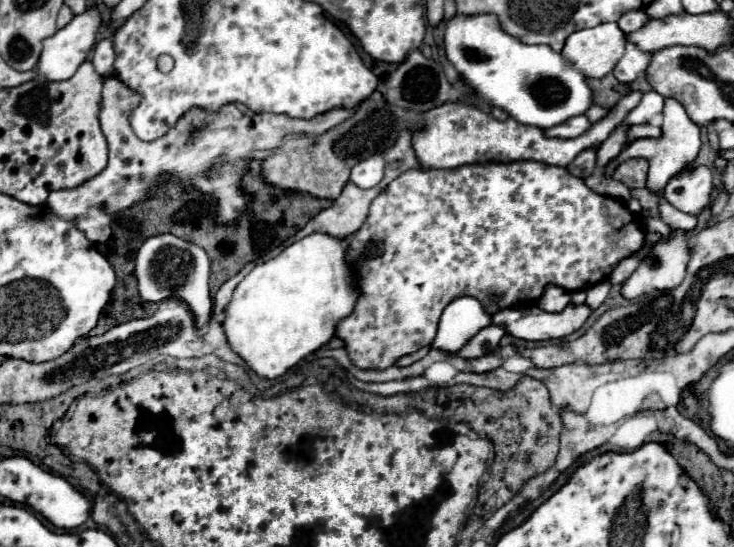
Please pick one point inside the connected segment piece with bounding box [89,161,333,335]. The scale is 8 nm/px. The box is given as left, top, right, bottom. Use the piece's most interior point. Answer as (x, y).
(274, 215)

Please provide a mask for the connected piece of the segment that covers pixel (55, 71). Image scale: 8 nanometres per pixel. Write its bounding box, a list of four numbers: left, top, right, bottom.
[35,9,101,81]

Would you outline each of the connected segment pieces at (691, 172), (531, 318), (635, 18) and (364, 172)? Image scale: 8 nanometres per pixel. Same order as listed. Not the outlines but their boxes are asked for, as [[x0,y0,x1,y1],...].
[[665,167,713,215],[491,305,591,341],[617,9,649,33],[351,155,385,189]]

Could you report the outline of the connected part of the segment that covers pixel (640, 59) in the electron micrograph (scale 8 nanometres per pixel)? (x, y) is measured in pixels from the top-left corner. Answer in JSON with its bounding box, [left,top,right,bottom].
[613,43,651,83]

